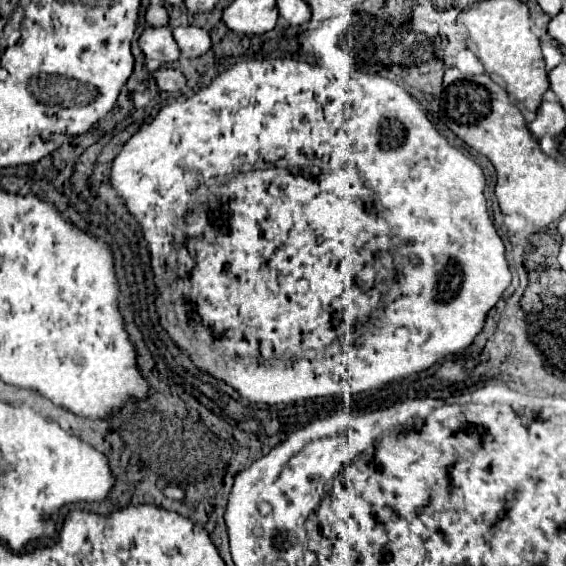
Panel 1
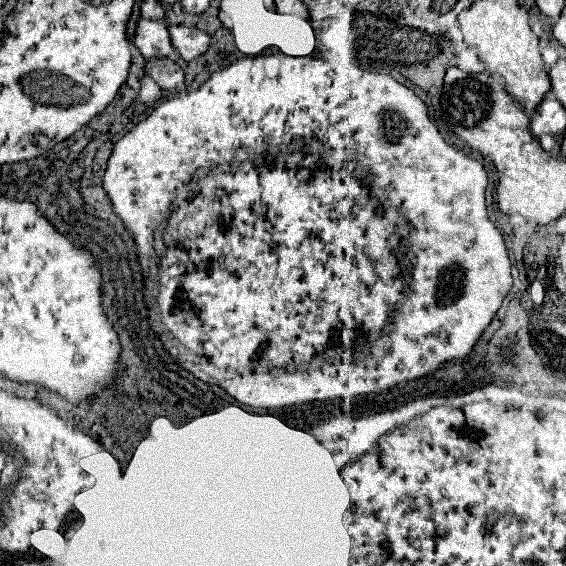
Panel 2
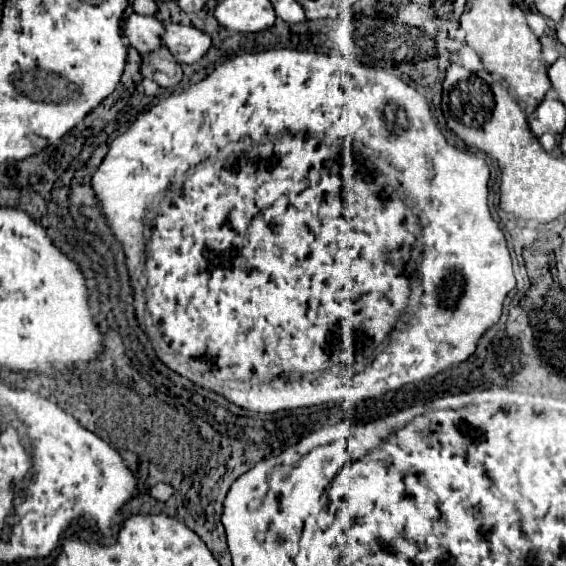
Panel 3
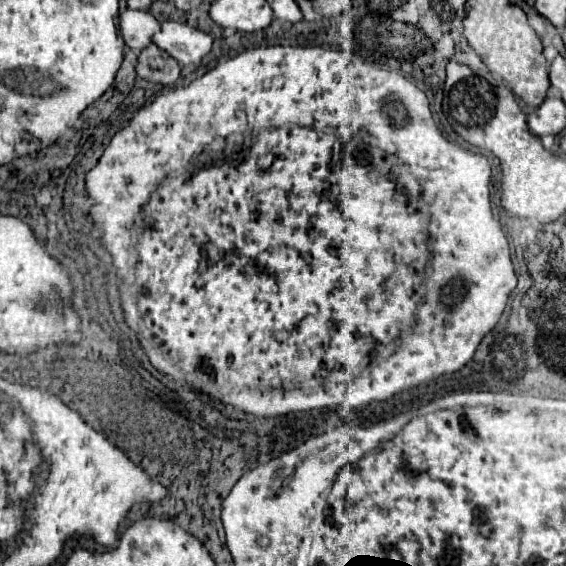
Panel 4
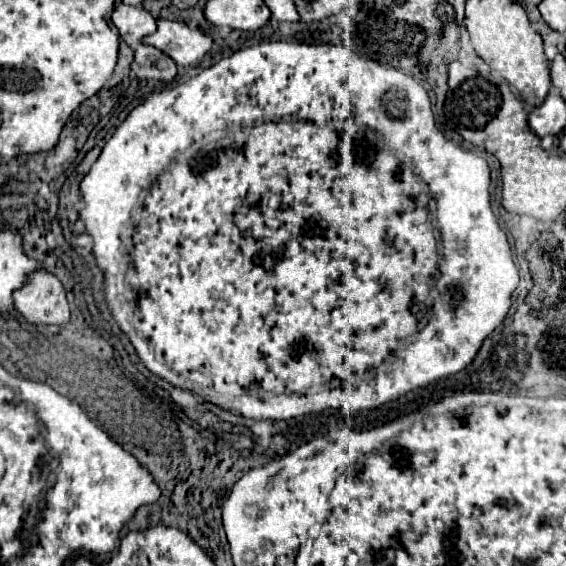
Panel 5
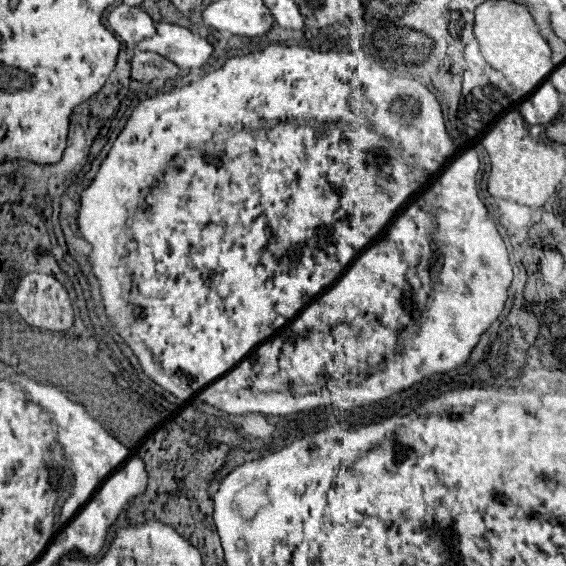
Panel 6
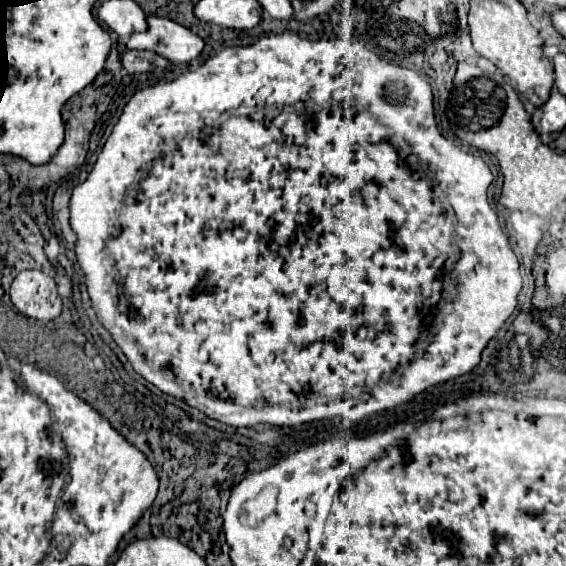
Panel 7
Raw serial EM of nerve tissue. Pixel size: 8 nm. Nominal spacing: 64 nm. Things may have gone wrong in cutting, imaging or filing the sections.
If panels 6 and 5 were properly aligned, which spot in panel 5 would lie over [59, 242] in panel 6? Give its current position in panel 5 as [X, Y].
[53, 236]

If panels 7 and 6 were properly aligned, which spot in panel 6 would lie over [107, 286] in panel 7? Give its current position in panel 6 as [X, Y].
[114, 293]

